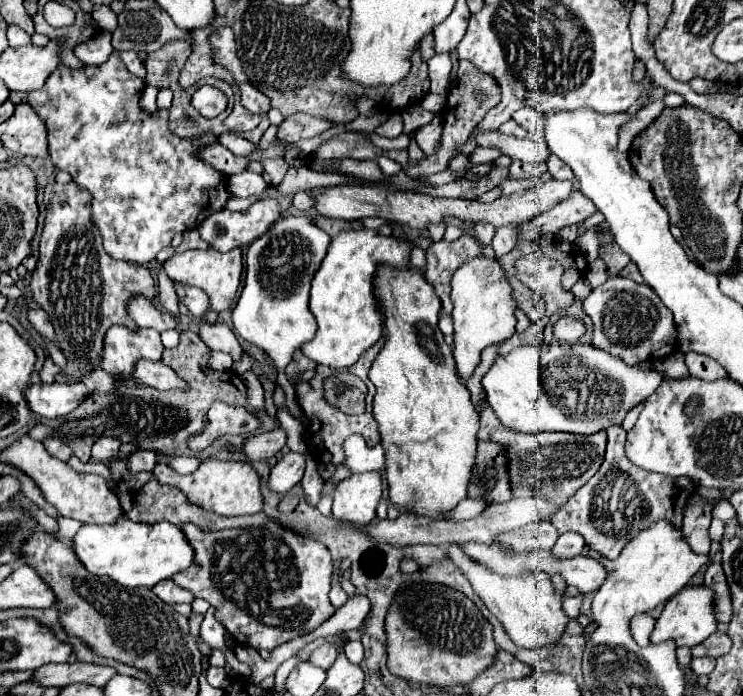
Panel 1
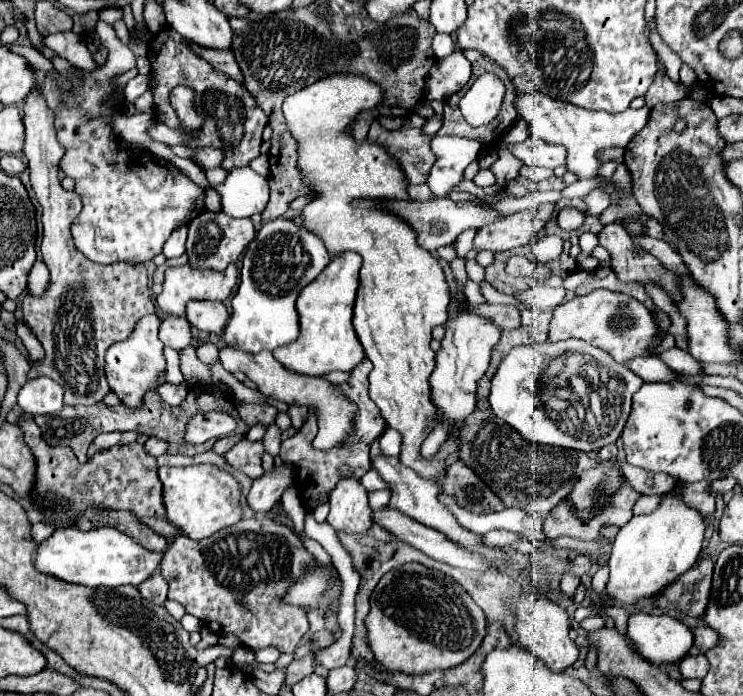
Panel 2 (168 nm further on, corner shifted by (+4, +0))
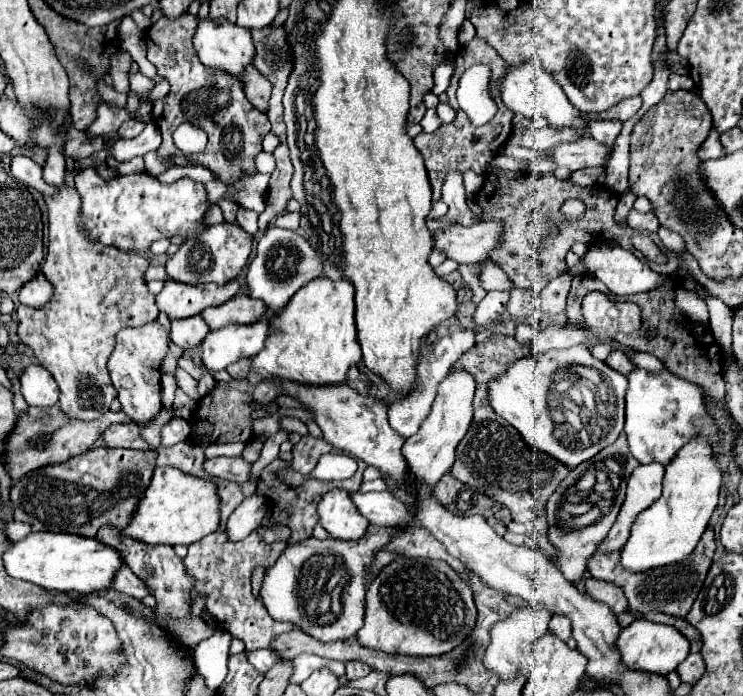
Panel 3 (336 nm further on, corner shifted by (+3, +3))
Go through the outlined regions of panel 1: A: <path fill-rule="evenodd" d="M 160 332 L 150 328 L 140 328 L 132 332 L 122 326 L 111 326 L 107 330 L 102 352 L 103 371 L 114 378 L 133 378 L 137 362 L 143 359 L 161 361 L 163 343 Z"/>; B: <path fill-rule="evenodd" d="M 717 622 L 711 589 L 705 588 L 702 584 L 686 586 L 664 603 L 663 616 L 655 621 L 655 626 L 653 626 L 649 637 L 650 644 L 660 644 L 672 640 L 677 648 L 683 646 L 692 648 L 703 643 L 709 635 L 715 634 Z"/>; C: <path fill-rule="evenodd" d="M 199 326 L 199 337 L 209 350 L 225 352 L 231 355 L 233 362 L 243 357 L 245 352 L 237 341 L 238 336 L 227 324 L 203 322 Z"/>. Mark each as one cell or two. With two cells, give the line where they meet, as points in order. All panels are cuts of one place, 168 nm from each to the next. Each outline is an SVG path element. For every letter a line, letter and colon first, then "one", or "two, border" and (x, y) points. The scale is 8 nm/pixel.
A: one
B: one
C: one

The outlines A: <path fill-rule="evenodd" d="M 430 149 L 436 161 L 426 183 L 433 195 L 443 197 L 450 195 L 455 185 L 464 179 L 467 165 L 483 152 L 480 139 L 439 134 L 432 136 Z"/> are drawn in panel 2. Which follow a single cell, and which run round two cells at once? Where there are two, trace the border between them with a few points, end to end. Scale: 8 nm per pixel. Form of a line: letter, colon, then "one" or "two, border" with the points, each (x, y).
A: one

